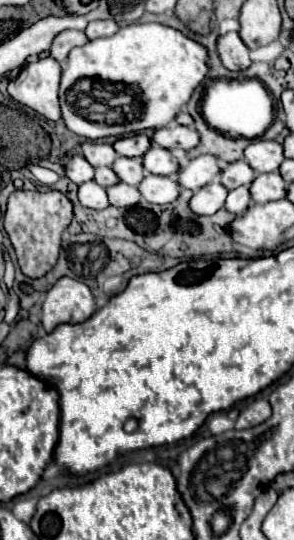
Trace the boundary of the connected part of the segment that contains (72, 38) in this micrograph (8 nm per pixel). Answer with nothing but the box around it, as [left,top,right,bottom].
[50,30,88,64]

